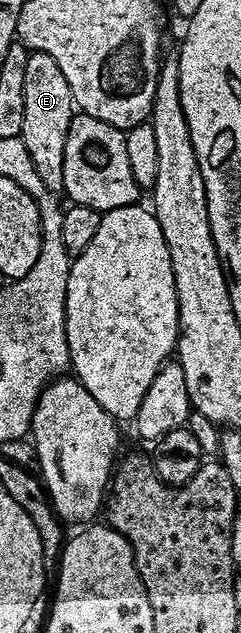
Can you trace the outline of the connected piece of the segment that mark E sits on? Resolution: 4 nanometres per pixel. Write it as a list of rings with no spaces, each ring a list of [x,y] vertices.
[[[30,51],[28,65],[24,69],[24,129],[21,139],[40,181],[51,193],[62,191],[64,185],[64,145],[68,141],[68,129],[76,114],[76,104],[68,77],[60,70],[60,65],[48,57],[48,53]]]

